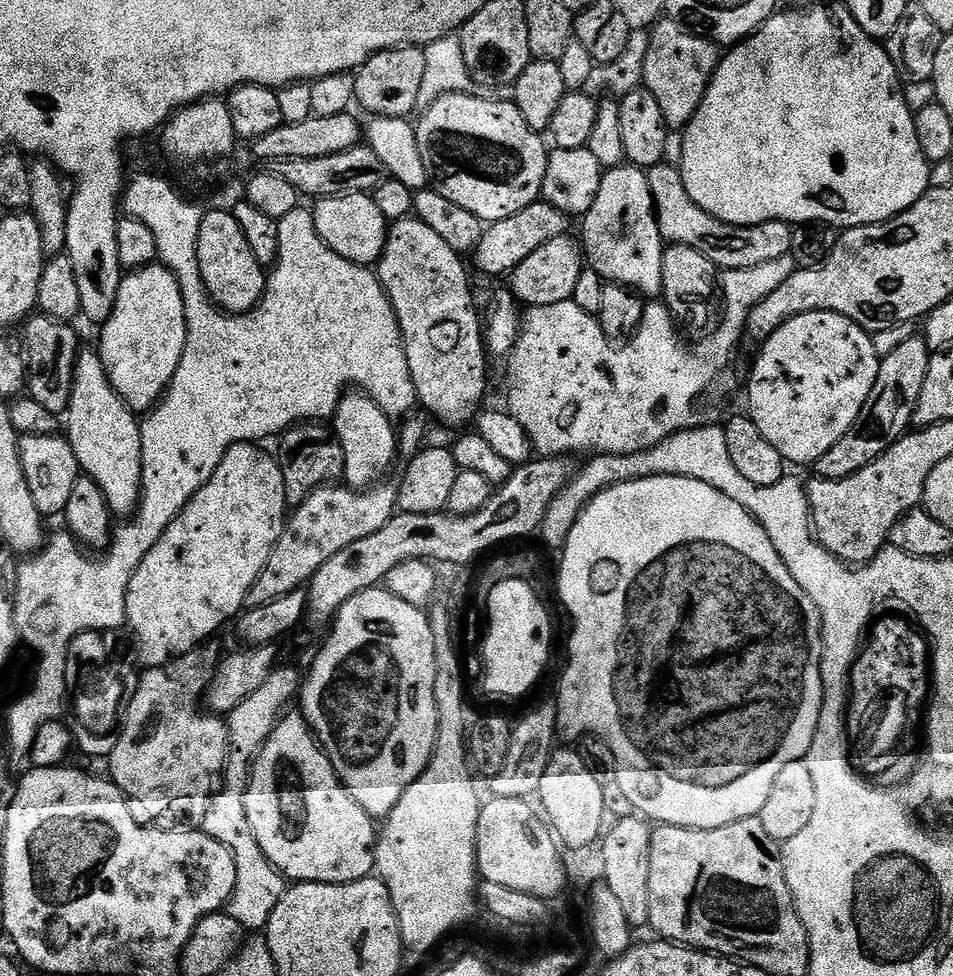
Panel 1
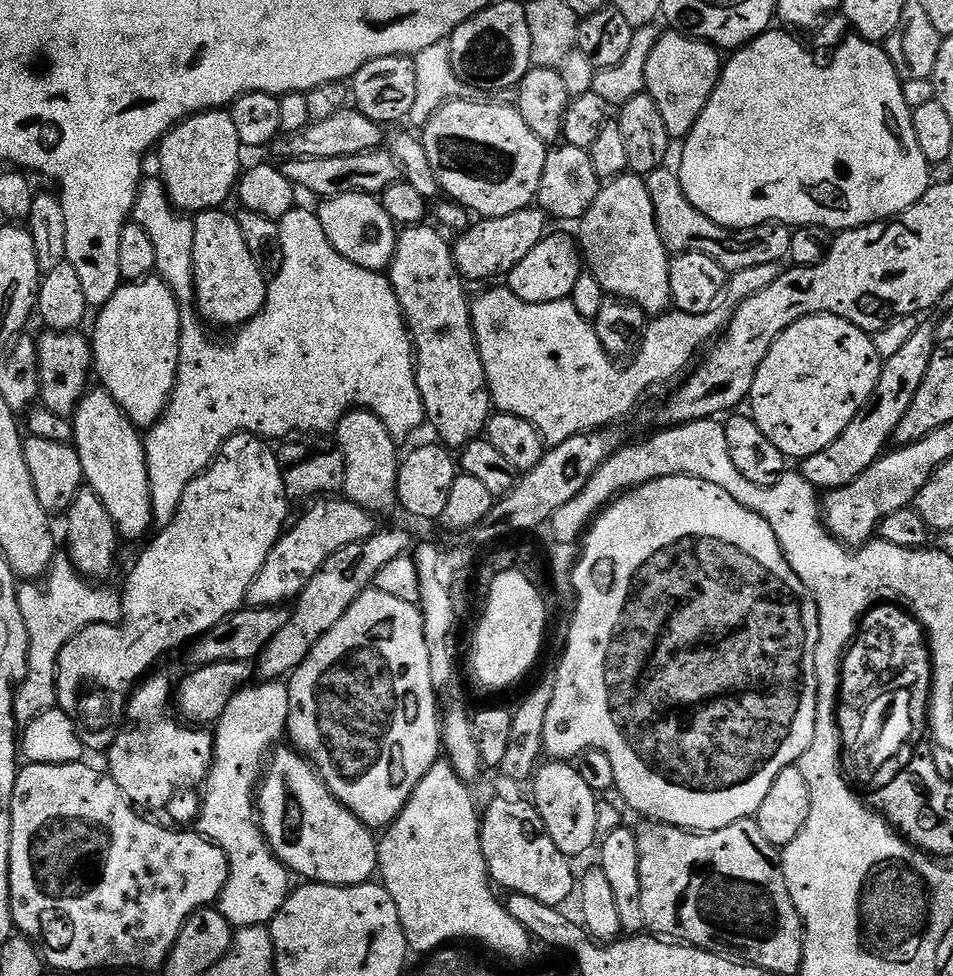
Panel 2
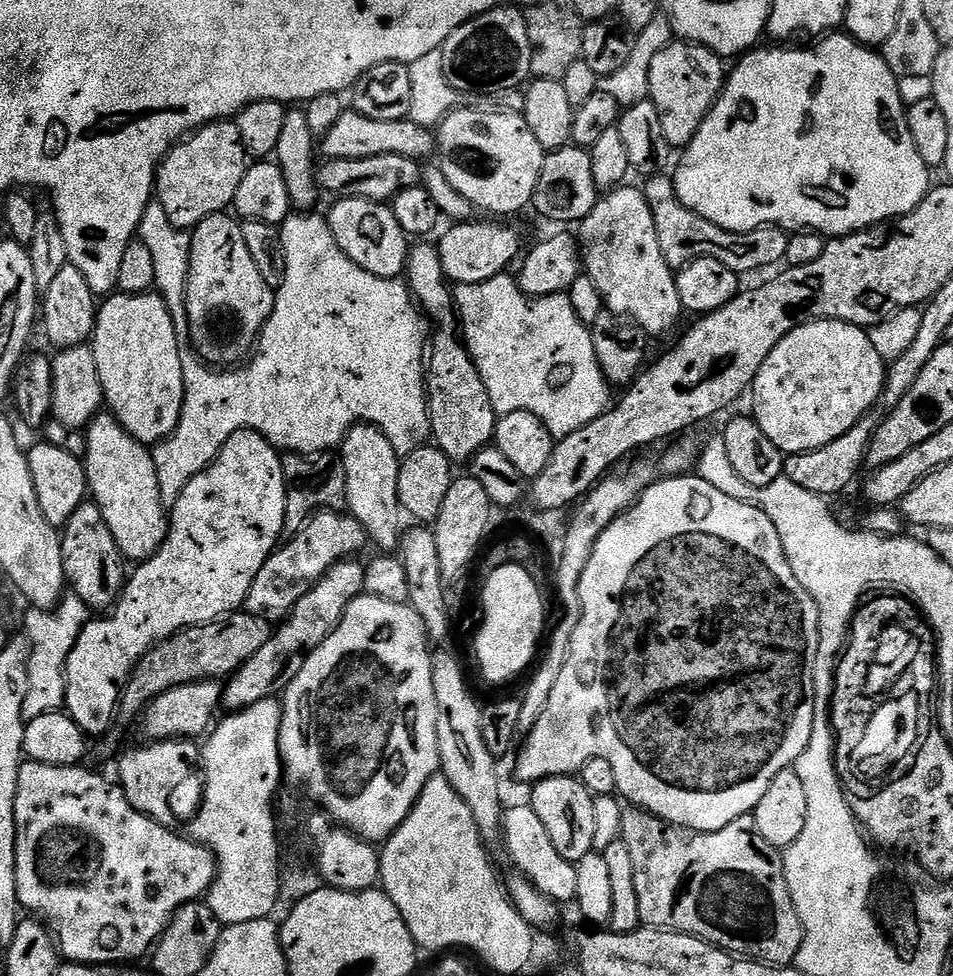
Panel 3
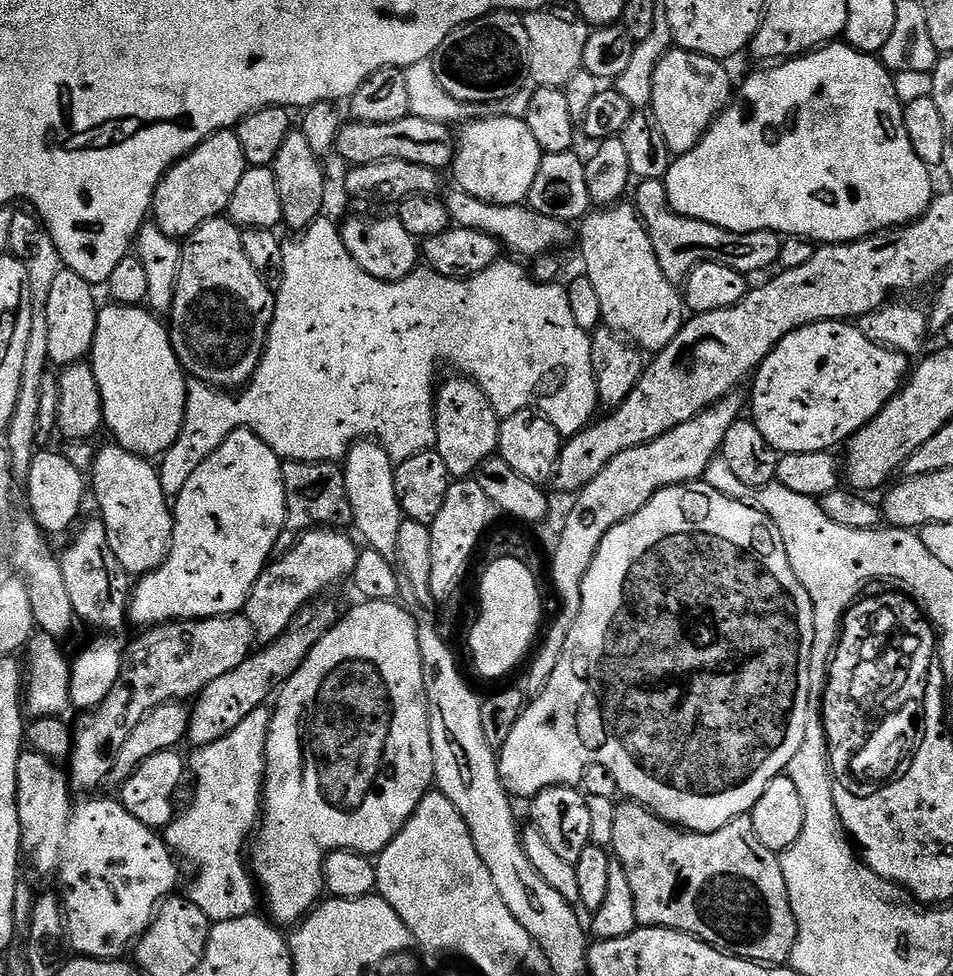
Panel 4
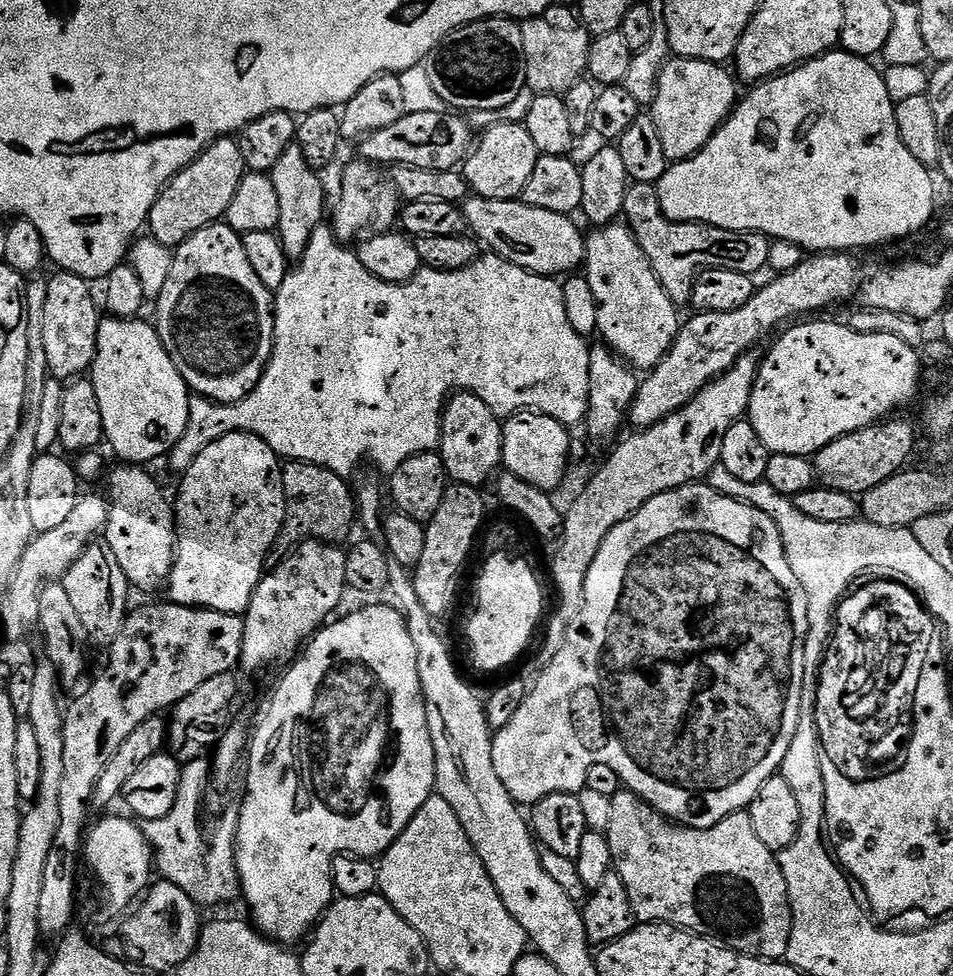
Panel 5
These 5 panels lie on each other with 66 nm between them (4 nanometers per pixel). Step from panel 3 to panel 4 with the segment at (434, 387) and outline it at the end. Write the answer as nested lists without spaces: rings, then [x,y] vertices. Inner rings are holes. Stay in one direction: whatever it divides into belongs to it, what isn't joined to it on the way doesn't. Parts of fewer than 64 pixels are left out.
[[[471,378],[448,380],[439,385],[436,393],[436,446],[434,451],[442,454],[442,462],[446,462],[446,470],[452,478],[472,478],[482,466],[482,462],[493,459],[498,452],[498,434],[501,417],[497,416],[490,398],[477,386]]]

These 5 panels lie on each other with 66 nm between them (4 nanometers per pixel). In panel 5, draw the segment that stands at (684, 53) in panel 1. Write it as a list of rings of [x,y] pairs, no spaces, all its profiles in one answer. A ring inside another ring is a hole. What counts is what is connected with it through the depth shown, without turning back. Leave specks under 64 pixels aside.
[[[683,58],[669,59],[664,65],[657,84],[657,98],[650,105],[650,115],[654,126],[658,126],[658,134],[662,137],[662,150],[666,150],[669,162],[689,160],[691,156],[698,155],[732,115],[738,103],[738,95],[736,96],[738,80],[729,69],[729,73],[726,69],[727,67],[714,62]]]

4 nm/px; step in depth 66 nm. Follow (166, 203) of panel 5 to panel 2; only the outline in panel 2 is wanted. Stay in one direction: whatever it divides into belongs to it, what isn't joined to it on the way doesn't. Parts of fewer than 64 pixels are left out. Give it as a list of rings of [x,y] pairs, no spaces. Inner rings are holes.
[[[209,110],[198,112],[169,130],[158,145],[160,172],[166,194],[173,208],[181,214],[205,212],[220,208],[235,193],[242,175],[240,152],[242,145],[231,111]]]

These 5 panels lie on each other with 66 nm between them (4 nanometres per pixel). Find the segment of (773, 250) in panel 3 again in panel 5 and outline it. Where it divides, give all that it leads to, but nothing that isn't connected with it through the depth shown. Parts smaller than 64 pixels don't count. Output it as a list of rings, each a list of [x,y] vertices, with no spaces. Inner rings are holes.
[[[629,183],[624,199],[623,215],[628,216],[627,227],[632,229],[634,238],[642,246],[650,266],[654,266],[654,274],[658,282],[662,282],[666,294],[677,306],[687,305],[691,301],[694,282],[708,268],[725,268],[749,274],[756,274],[759,268],[762,270],[768,268],[769,237],[760,232],[735,232],[725,228],[715,228],[709,224],[684,224],[681,220],[670,220],[664,215],[664,203],[660,200],[660,190],[657,185]]]

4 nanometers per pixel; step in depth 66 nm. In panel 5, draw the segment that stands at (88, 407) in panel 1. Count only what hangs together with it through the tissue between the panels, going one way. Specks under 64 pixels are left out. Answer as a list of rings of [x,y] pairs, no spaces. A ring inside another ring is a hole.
[[[116,466],[112,477],[108,480],[108,488],[112,491],[108,506],[108,527],[104,529],[103,539],[114,550],[114,558],[118,558],[118,566],[122,566],[122,574],[126,574],[129,585],[133,589],[141,588],[144,592],[152,592],[163,585],[172,573],[172,563],[176,561],[176,514],[171,499],[164,497],[160,484],[154,477],[140,466]]]

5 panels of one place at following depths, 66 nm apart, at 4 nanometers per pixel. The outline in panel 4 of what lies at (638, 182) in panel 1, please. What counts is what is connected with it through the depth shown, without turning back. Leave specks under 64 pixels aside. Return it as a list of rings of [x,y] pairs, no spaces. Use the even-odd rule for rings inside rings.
[[[628,202],[601,207],[585,216],[579,228],[578,244],[580,240],[580,248],[584,251],[583,271],[590,282],[594,282],[594,291],[602,305],[603,327],[614,329],[648,354],[655,354],[670,346],[684,325],[686,305],[677,285],[668,280],[666,274],[662,274],[662,266],[658,266],[658,258],[650,242],[650,234],[644,228],[643,220],[636,215],[635,207]]]

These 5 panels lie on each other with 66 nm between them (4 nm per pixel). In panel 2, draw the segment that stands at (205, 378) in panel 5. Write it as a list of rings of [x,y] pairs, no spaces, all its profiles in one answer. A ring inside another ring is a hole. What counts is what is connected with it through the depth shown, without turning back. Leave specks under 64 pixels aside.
[[[211,208],[195,213],[192,220],[192,277],[200,319],[209,325],[217,324],[220,328],[236,330],[249,324],[264,309],[269,281],[262,270],[258,270],[242,238],[242,229],[238,227],[235,215],[224,211],[228,210]]]

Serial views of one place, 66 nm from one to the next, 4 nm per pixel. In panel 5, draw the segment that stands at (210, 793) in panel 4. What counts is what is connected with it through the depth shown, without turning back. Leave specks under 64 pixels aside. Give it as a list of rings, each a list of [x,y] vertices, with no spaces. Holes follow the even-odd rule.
[[[207,759],[190,760],[183,765],[178,786],[178,798],[174,798],[174,810],[166,814],[166,818],[154,818],[143,821],[144,837],[152,848],[155,869],[163,879],[174,886],[182,886],[186,894],[201,909],[216,908],[227,900],[241,895],[240,871],[236,865],[236,821],[235,815],[228,816],[216,828],[212,836],[212,849],[208,852],[208,840],[204,837],[204,828],[200,825],[200,811],[204,808],[204,795],[210,792],[212,769]]]

